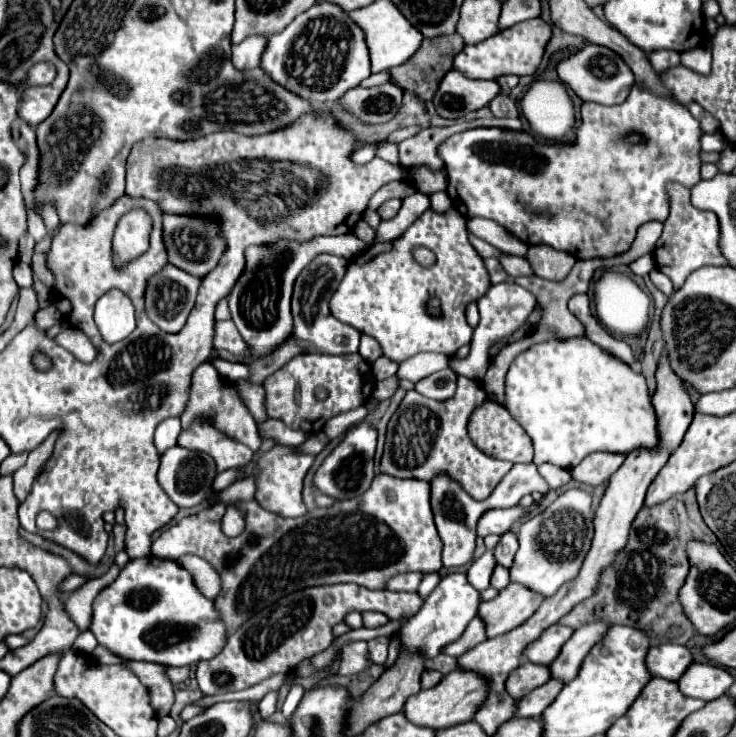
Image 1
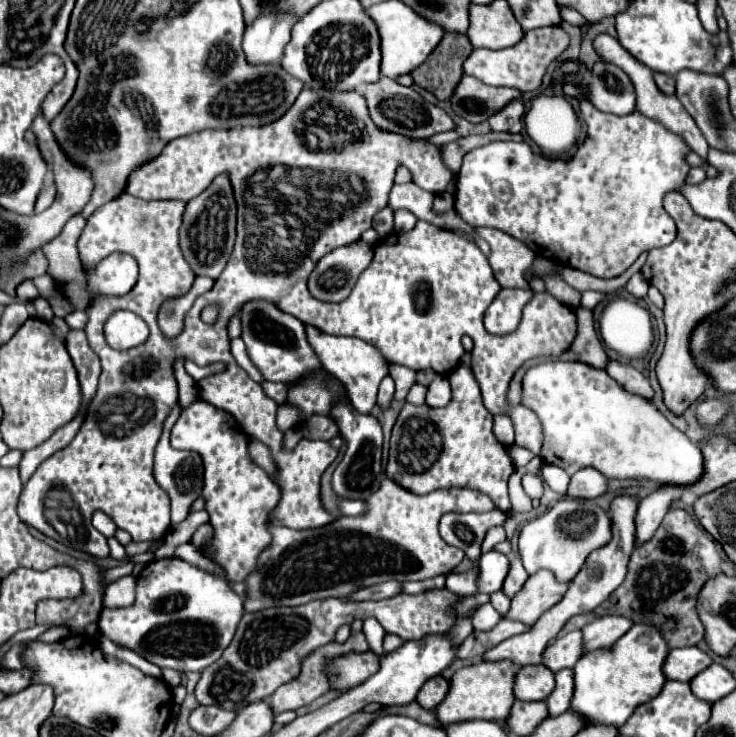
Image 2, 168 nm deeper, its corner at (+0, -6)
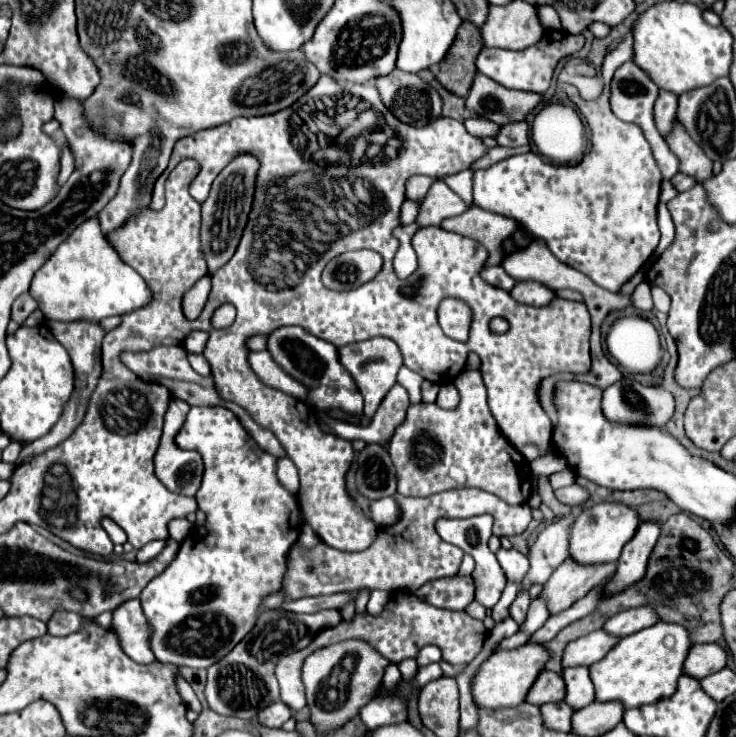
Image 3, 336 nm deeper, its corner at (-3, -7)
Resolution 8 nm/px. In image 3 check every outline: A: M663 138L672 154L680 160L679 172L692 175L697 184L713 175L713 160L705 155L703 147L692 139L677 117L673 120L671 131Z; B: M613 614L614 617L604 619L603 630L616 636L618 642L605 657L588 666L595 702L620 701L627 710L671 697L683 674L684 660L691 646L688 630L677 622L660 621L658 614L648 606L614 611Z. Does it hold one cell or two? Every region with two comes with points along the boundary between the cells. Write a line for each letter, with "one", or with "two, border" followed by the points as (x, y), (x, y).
A: one
B: two, border (659, 620), (638, 630), (618, 640)

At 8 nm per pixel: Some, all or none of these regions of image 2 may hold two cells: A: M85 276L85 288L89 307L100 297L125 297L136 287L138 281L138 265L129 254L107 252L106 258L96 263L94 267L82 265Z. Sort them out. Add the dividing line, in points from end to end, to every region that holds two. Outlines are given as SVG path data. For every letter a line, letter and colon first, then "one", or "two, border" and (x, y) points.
A: one

